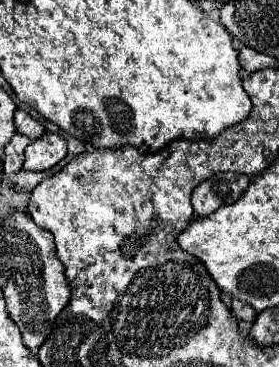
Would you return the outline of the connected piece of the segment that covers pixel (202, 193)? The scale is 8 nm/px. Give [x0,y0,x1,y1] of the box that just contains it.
[192,173,250,217]

